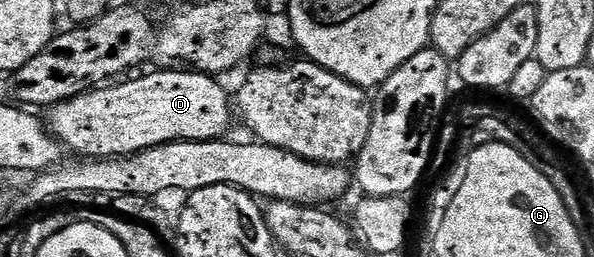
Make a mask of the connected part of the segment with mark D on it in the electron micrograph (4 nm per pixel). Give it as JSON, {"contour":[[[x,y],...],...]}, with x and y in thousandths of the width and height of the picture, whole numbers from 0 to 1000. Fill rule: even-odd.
{"contour":[[[264,265],[256,280],[259,288],[244,288],[239,304],[219,300],[195,327],[146,350],[88,416],[81,432],[79,486],[89,533],[104,572],[116,580],[118,568],[130,595],[125,603],[162,623],[234,599],[239,584],[253,584],[283,553],[357,553],[384,525],[379,518],[386,506],[392,444],[396,459],[396,428],[389,409],[389,366],[365,323],[370,315],[360,292],[335,288],[316,265]]]}

